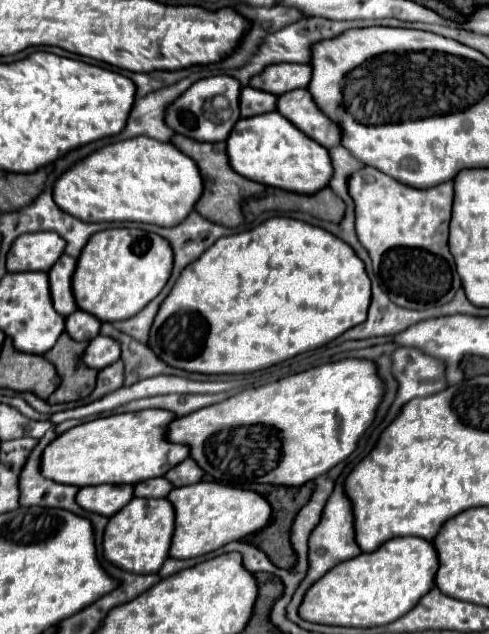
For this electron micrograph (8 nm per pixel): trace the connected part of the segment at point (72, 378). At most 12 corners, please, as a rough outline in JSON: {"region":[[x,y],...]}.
{"region":[[63,332],[45,358],[61,386],[49,404],[83,400],[95,390],[97,370],[81,360],[89,342]]}

